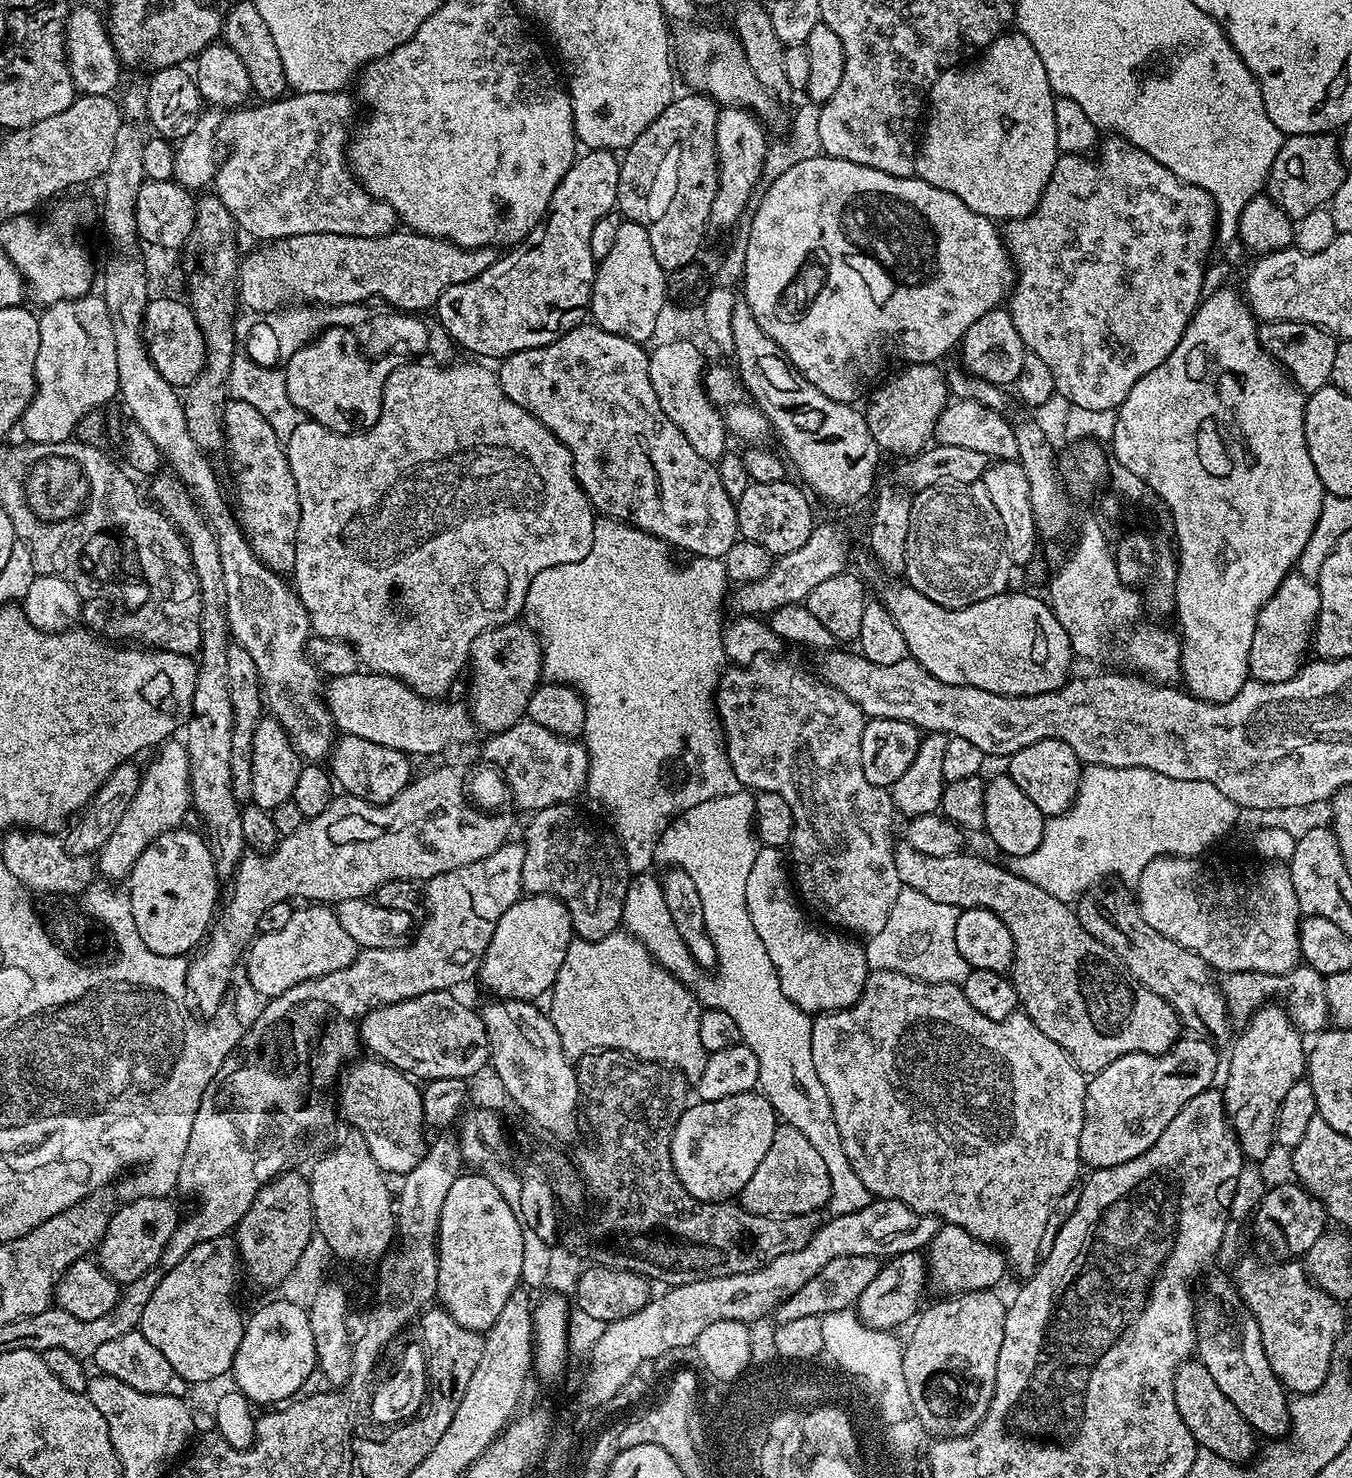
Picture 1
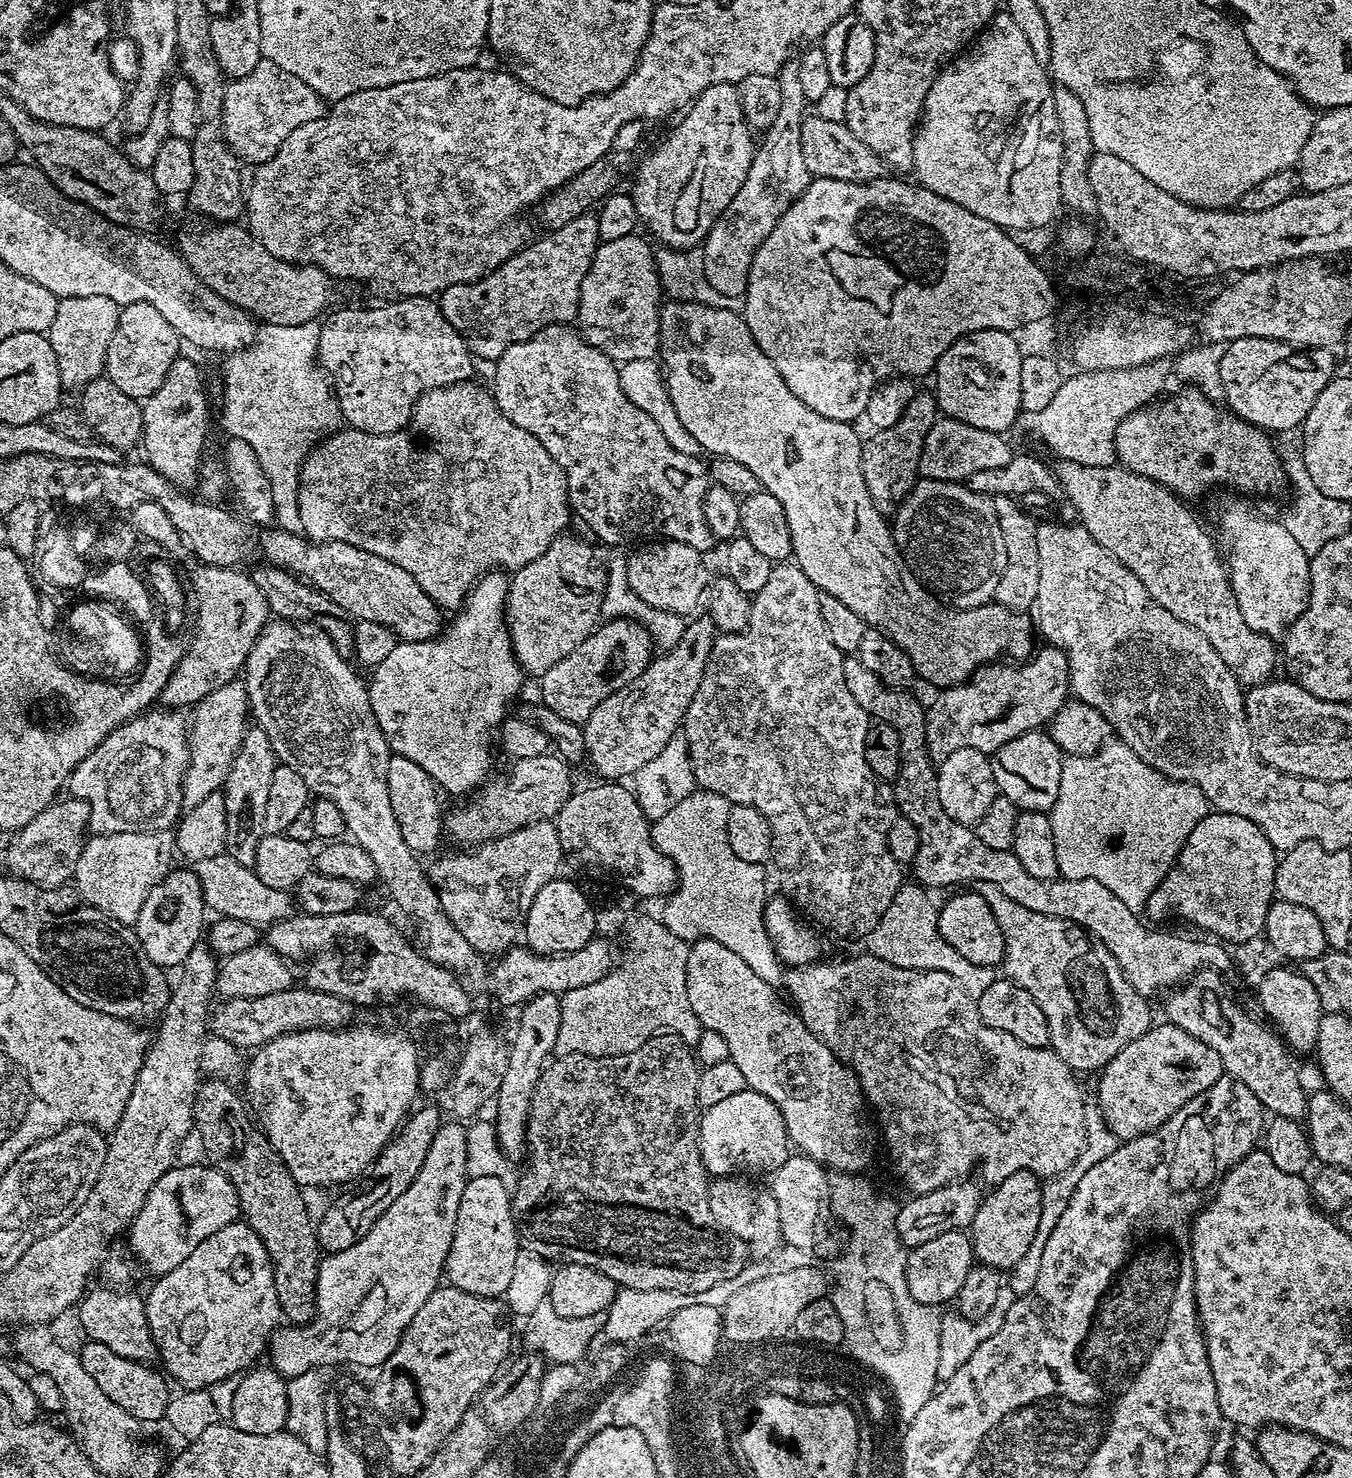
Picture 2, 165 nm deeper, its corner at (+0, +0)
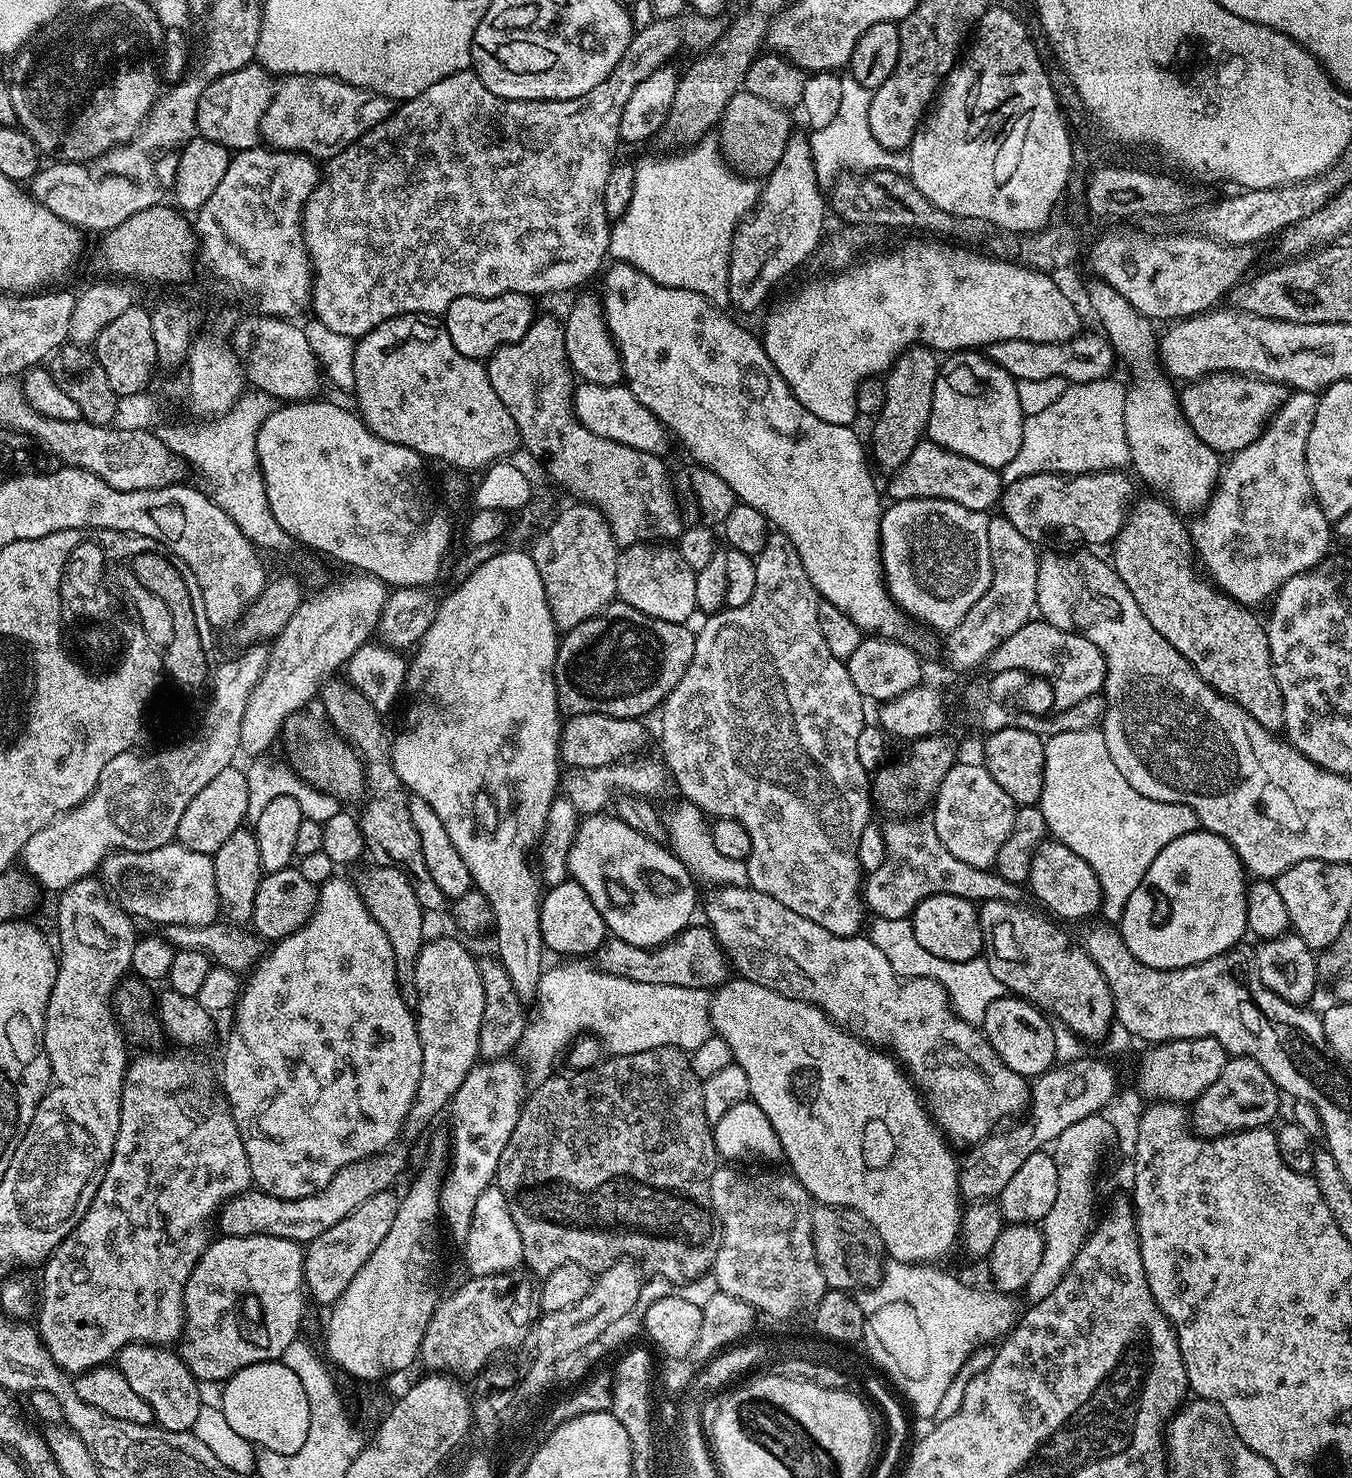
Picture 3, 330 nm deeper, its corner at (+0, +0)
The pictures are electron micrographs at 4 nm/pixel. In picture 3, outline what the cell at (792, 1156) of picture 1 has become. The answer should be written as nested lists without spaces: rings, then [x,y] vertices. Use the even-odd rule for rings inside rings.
[[[835,1206],[817,1207],[812,1214],[812,1242],[816,1261],[829,1289],[867,1290],[880,1283],[886,1260],[882,1255],[876,1231],[859,1212]]]

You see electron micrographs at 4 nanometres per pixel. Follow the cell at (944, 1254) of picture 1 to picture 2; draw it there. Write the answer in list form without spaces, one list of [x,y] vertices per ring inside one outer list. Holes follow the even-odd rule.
[[[1028,1170],[1010,1174],[981,1199],[970,1229],[972,1255],[985,1268],[1011,1270],[1030,1250],[1042,1215],[1044,1189],[1041,1177]]]

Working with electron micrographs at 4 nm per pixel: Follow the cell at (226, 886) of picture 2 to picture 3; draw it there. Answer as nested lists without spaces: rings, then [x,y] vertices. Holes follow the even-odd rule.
[[[179,842],[145,852],[111,852],[100,864],[98,876],[113,901],[137,921],[149,920],[159,926],[202,926],[221,915],[212,856],[195,853]]]

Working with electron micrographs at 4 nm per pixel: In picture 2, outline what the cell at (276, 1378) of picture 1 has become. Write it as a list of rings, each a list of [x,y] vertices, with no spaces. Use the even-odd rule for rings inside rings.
[[[447,1121],[434,1136],[422,1169],[405,1194],[354,1246],[321,1259],[316,1279],[316,1317],[302,1326],[305,1332],[324,1328],[324,1340],[316,1340],[320,1356],[312,1352],[312,1360],[308,1360],[308,1356],[296,1352],[296,1344],[308,1344],[308,1340],[270,1340],[266,1352],[272,1355],[271,1367],[291,1378],[292,1368],[300,1368],[300,1364],[308,1372],[334,1364],[352,1366],[356,1352],[360,1352],[360,1368],[364,1368],[368,1348],[372,1348],[372,1368],[376,1368],[376,1296],[380,1296],[380,1288],[388,1288],[388,1352],[393,1355],[414,1315],[441,1285],[457,1226],[458,1206],[469,1179],[465,1125]]]

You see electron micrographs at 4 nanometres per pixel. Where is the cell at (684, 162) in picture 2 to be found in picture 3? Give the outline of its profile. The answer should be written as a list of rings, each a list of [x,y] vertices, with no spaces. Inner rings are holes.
[[[743,90],[736,92],[734,98],[730,98],[718,125],[718,143],[724,159],[741,176],[767,178],[774,166],[778,166],[778,158],[782,158],[782,150],[786,150],[786,142],[794,131],[788,116],[791,115],[785,109],[758,98],[758,94]]]

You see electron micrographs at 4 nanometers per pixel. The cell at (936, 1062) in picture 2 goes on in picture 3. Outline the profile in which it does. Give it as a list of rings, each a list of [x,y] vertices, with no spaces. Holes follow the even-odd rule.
[[[722,884],[709,892],[712,893],[702,900],[702,916],[704,912],[708,919],[705,920],[707,927],[712,929],[716,941],[724,949],[729,965],[735,971],[737,968],[743,979],[758,982],[779,996],[813,1004],[845,1032],[881,1050],[890,1050],[912,1083],[926,1097],[932,1119],[953,1145],[971,1146],[985,1140],[997,1125],[1009,1118],[1019,1117],[1029,1107],[1029,1081],[1022,1074],[1010,1070],[1010,1066],[998,1058],[994,1046],[990,1046],[977,1025],[967,1024],[952,1011],[948,991],[938,981],[917,976],[901,979],[890,962],[886,962],[882,950],[878,950],[867,935],[830,934],[830,930],[822,930],[818,922],[810,922],[810,918],[794,914],[794,910],[782,906],[782,902],[770,898],[770,894],[762,894],[750,886]]]

